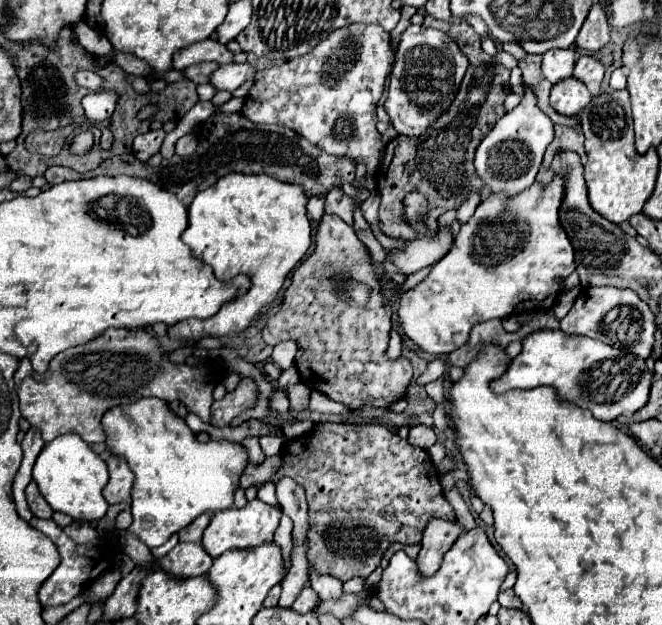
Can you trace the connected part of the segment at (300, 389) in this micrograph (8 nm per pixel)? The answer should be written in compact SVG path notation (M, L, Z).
M298 383L288 387L287 395L291 408L296 409L296 411L306 410L309 406L310 392L311 388L307 387L305 383Z

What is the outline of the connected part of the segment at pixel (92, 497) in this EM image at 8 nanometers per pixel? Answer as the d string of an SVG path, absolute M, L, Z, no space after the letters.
M75 433L63 435L43 447L33 467L33 481L53 511L65 513L79 521L95 523L105 517L109 503L101 495L107 483L105 461Z

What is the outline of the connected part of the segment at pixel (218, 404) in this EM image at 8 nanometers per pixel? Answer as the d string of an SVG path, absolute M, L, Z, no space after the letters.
M243 379L235 391L227 393L221 401L215 401L211 405L211 421L209 423L215 427L225 427L241 411L253 407L255 401L257 401L255 383L251 379Z

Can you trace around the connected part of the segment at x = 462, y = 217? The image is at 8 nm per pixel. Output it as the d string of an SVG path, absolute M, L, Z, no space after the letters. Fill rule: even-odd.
M471 193L471 197L457 209L457 219L459 219L459 223L465 223L471 215L473 215L473 211L477 209L477 205L481 203L481 197L479 197L479 193Z

